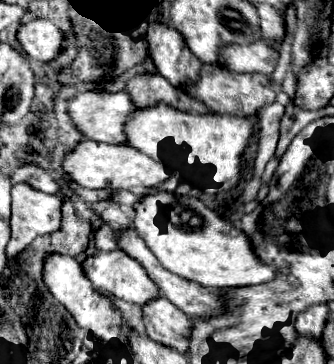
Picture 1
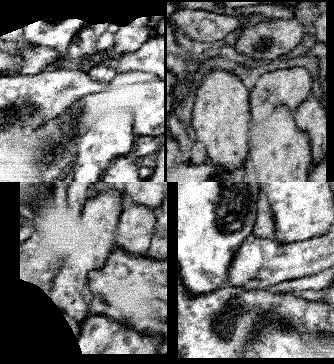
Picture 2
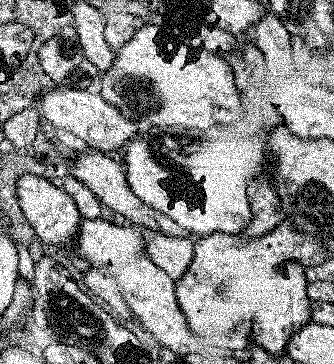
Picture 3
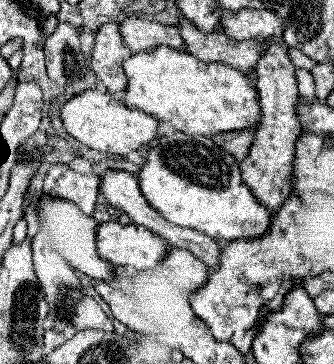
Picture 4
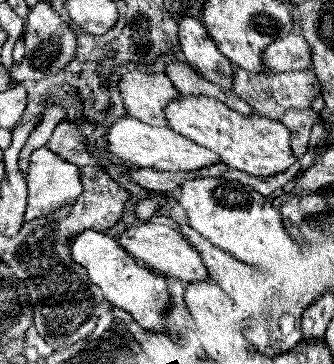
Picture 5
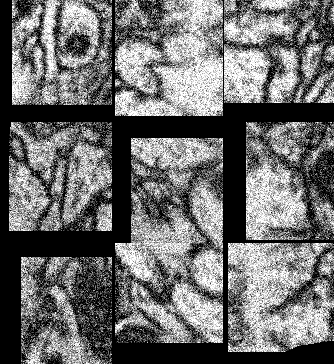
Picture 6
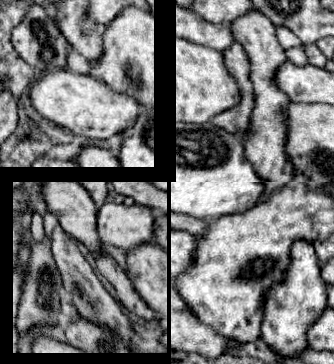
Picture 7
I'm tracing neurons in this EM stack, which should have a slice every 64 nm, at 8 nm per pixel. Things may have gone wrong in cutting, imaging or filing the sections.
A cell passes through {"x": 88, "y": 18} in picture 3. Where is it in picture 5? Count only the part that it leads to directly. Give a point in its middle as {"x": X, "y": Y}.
{"x": 144, "y": 94}

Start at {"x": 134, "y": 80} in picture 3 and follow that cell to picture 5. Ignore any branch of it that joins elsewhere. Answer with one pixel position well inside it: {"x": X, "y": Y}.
{"x": 261, "y": 148}

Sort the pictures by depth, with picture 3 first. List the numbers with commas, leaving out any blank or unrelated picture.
3, 7, 4, 2, 6, 1, 5

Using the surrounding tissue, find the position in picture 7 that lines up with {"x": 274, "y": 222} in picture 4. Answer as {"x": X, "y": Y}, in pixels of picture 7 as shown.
{"x": 277, "y": 190}

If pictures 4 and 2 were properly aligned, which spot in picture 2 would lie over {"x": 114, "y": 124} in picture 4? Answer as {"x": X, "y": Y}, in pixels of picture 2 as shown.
{"x": 222, "y": 112}

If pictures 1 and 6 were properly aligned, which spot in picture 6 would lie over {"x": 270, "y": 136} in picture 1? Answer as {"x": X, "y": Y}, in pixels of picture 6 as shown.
{"x": 305, "y": 77}

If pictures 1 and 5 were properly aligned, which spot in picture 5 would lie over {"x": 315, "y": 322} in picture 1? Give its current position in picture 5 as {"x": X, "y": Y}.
{"x": 321, "y": 308}

